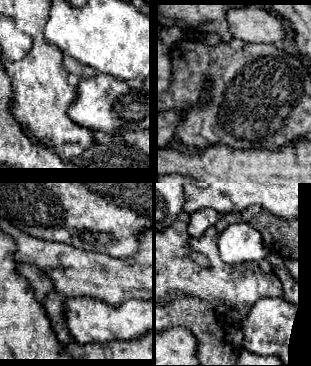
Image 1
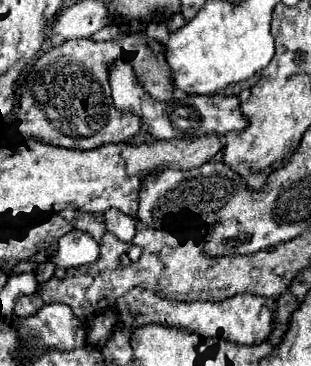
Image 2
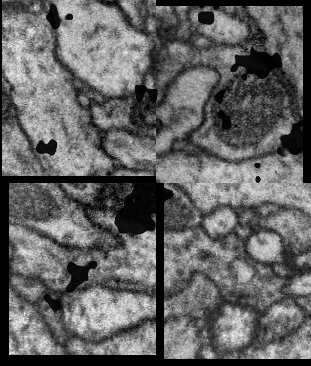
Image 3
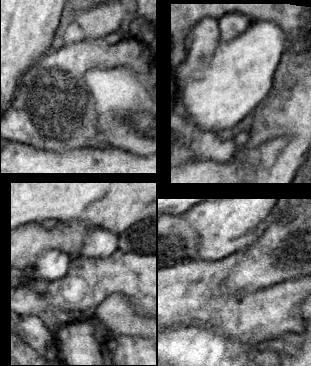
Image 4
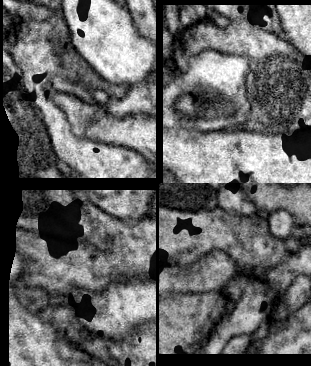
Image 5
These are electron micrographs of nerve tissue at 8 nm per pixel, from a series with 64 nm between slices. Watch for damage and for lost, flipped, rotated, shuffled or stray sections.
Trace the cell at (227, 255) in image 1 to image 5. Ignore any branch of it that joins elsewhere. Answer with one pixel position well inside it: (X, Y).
(281, 224)

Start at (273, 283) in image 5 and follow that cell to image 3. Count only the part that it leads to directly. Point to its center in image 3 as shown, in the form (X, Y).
(301, 284)

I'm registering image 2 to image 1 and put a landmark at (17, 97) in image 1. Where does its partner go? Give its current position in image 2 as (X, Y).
(304, 106)

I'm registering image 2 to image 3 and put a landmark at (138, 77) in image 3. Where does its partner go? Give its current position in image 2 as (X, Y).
(188, 76)

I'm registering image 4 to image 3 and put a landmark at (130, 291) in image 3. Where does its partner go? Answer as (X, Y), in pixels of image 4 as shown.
(174, 339)

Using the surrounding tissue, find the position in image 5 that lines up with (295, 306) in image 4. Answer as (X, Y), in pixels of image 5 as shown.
(37, 261)

